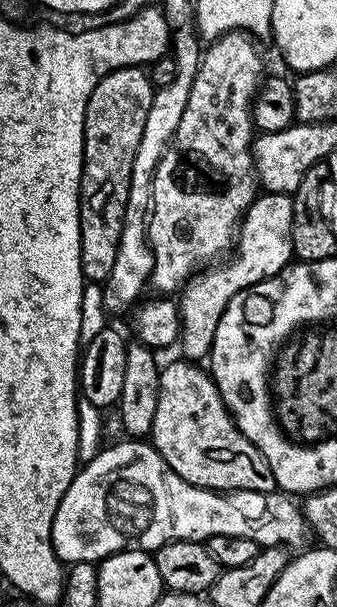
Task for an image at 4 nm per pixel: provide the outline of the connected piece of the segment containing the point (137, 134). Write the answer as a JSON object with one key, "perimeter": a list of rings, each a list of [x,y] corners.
{"perimeter":[[[123,67],[106,73],[94,85],[94,93],[90,93],[84,114],[84,164],[80,178],[80,260],[89,283],[107,283],[114,261],[118,261],[118,241],[122,241],[122,221],[130,197],[130,169],[134,169],[134,153],[138,153],[138,141],[142,141],[142,128],[146,126],[153,94],[152,81],[144,67]]]}

